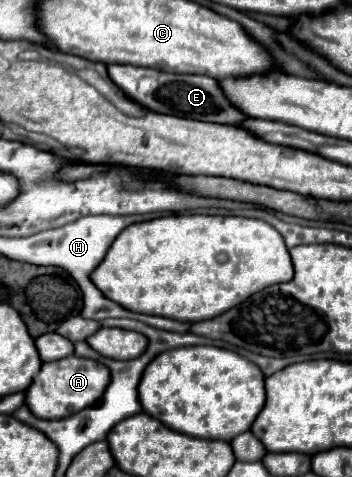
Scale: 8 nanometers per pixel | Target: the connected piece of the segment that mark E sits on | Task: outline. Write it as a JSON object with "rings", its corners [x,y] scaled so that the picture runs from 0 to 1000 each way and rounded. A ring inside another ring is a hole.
{"rings":[[[307,134],[307,155],[318,172],[352,189],[358,201],[455,239],[489,239],[489,243],[517,243],[574,256],[619,256],[619,260],[670,260],[699,247],[682,231],[670,231],[648,214],[619,172],[597,159],[483,155],[483,151],[460,151],[438,143],[392,143],[369,134]]]}

